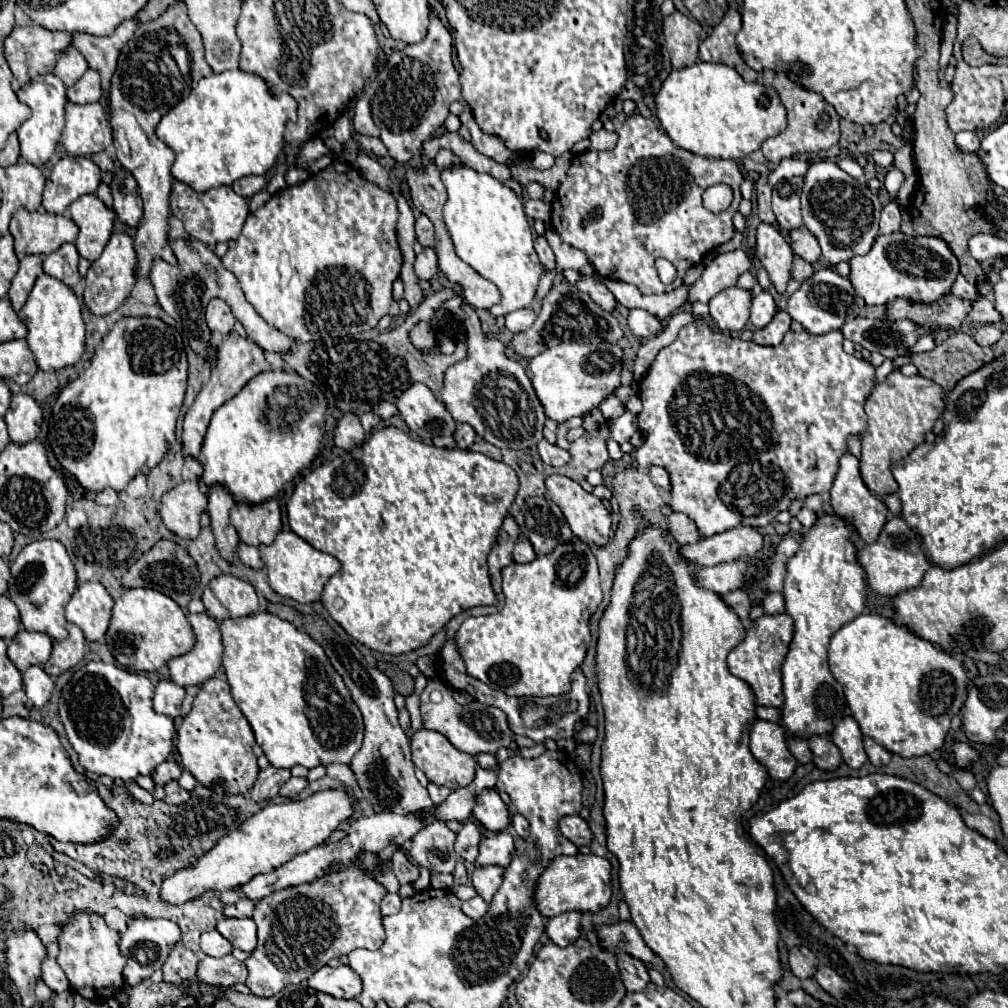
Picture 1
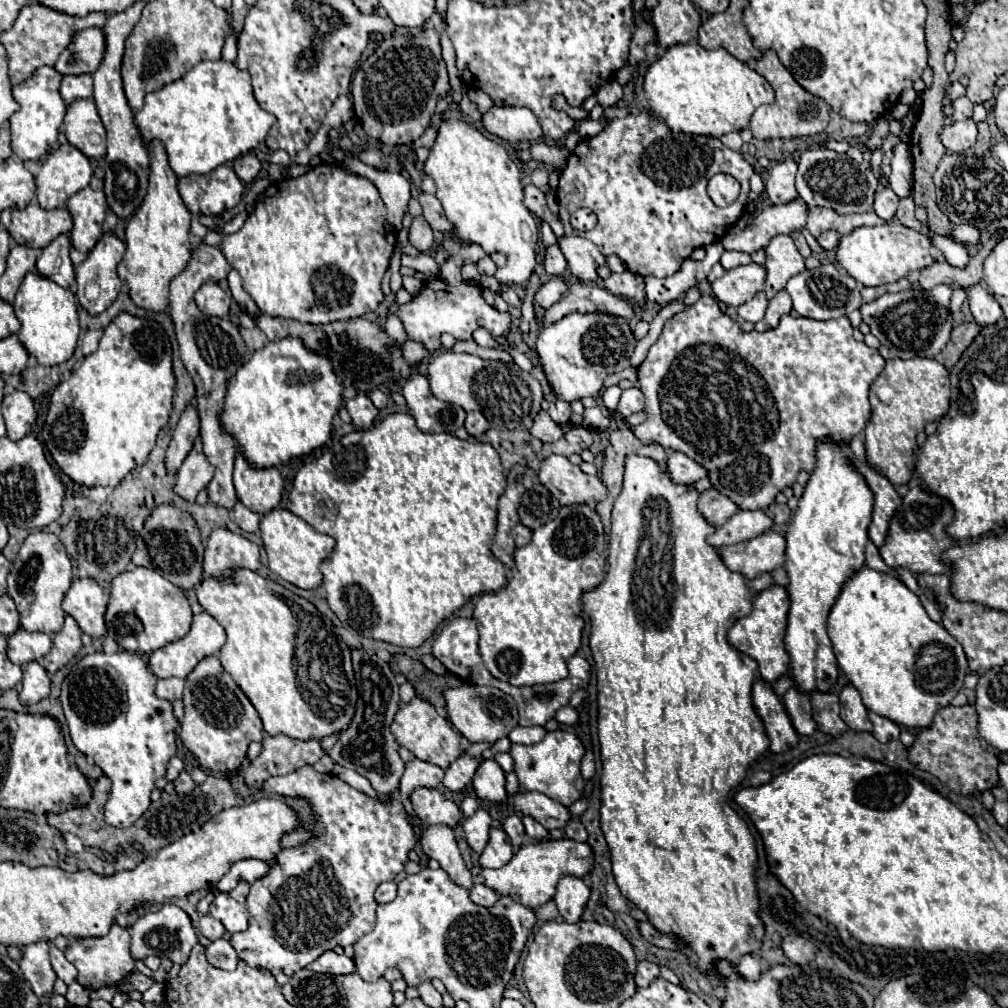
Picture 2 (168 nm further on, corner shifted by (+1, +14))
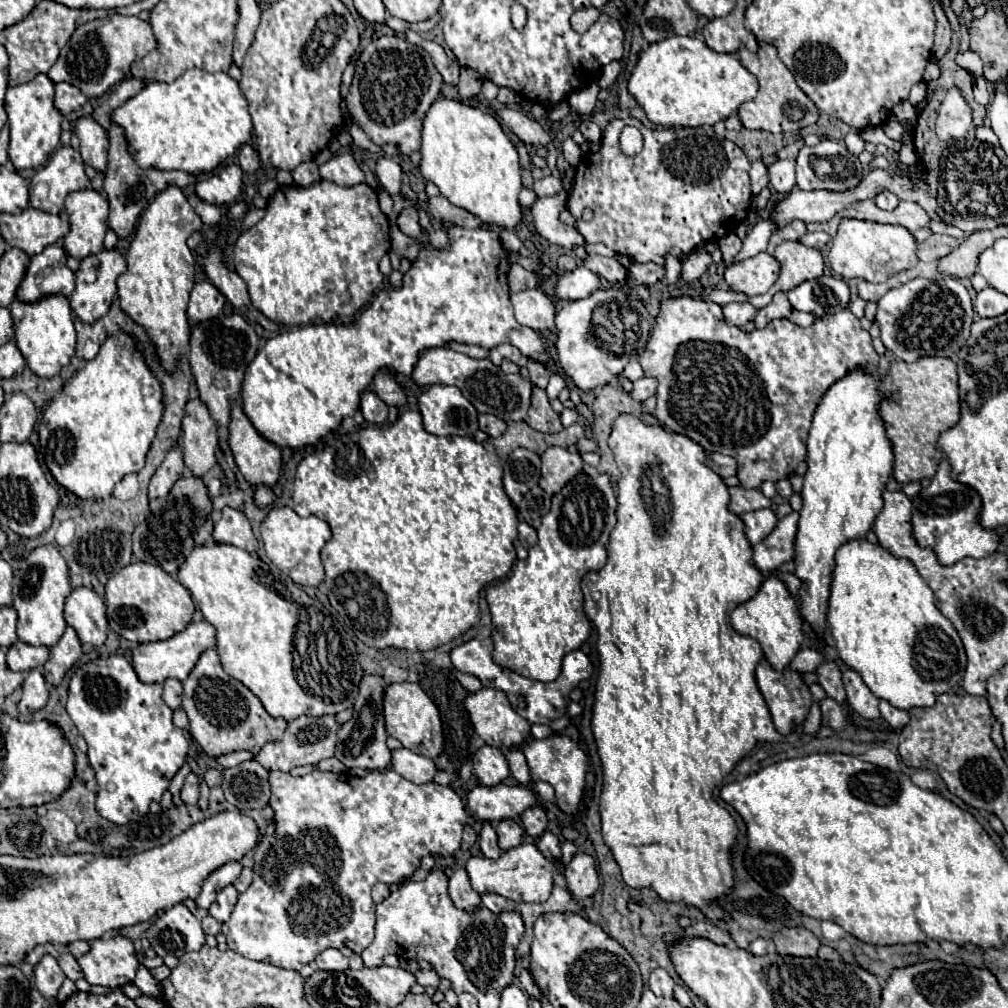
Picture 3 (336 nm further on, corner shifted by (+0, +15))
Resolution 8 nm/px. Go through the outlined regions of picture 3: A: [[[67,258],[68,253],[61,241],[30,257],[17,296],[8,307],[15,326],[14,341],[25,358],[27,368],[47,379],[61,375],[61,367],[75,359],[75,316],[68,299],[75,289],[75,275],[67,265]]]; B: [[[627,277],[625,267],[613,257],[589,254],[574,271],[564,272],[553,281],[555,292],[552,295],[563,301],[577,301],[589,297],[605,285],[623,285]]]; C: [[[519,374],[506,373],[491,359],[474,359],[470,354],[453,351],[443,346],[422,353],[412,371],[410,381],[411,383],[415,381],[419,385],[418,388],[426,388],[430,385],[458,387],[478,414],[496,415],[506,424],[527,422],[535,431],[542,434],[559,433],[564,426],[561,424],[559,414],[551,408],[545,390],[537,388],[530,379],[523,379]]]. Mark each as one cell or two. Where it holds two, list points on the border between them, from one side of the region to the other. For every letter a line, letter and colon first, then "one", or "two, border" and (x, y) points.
A: two, border (68, 297), (60, 293), (46, 293), (33, 301), (16, 298)
B: two, border (582, 263), (594, 272), (603, 283)
C: two, border (534, 386), (530, 404), (526, 421)

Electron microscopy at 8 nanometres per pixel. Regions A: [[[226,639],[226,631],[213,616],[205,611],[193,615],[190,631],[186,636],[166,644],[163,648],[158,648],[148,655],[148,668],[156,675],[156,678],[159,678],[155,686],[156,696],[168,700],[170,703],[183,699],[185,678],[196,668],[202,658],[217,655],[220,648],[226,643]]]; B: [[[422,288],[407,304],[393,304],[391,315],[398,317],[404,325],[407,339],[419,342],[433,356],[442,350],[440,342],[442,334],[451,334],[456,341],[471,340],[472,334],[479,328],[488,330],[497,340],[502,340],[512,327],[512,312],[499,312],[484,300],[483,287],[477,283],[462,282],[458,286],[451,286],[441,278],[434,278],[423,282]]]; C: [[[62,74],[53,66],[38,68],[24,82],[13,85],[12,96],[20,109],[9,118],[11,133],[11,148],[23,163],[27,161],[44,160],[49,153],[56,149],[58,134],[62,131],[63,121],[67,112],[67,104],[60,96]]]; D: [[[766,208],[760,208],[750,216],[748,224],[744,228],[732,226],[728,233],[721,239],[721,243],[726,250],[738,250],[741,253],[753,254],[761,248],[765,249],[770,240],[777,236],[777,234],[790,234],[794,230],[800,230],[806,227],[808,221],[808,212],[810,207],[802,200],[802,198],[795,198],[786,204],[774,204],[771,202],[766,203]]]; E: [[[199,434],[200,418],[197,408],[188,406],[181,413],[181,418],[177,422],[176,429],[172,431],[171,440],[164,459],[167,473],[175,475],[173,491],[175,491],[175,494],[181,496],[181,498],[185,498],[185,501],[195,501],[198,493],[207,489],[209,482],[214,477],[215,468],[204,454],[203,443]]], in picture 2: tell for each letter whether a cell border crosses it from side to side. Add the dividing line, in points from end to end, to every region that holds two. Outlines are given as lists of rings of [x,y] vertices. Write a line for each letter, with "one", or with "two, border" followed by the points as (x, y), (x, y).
A: two, border (159, 679), (175, 676), (184, 680)
B: one
C: one
D: one
E: two, border (198, 436), (193, 441), (192, 447), (179, 465), (175, 475)

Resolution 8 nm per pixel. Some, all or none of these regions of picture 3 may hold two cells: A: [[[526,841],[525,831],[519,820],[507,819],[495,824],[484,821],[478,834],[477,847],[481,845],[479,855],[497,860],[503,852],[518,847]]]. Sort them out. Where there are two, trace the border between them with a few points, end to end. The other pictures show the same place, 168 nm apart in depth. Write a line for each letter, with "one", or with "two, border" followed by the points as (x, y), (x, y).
A: two, border (494, 824), (497, 843), (503, 851)

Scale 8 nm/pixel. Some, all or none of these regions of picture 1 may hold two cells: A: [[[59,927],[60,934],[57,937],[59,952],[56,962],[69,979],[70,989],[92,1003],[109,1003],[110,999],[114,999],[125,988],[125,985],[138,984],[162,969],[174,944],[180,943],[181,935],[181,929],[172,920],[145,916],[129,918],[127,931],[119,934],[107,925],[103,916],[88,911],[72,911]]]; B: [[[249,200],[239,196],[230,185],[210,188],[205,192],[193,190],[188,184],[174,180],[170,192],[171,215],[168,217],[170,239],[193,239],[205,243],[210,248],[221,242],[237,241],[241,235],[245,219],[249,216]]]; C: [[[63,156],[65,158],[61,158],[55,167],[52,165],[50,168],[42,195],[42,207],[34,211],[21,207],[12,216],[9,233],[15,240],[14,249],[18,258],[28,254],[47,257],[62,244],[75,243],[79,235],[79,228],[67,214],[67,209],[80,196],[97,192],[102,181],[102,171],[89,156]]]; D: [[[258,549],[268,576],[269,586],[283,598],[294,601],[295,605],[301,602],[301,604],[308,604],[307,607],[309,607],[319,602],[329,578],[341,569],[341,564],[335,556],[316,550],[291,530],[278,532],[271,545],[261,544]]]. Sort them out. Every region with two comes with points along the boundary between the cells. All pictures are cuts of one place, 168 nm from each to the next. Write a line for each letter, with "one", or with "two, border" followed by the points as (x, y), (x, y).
A: two, border (120, 934), (118, 948), (125, 961), (121, 970), (125, 984)
B: two, border (171, 214), (183, 224), (185, 231), (190, 236)
C: two, border (41, 208), (50, 213), (66, 214)
D: one

